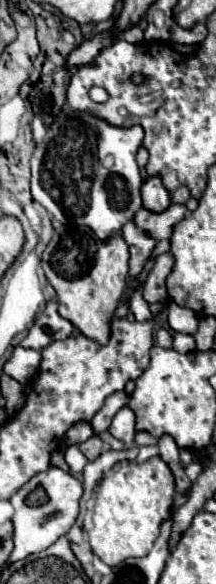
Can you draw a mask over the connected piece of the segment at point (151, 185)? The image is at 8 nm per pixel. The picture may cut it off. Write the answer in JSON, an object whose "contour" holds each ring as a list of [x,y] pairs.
{"contour":[[[150,177],[142,185],[142,201],[144,201],[144,209],[148,209],[150,213],[162,213],[170,205],[170,193],[164,189],[158,177]]]}

